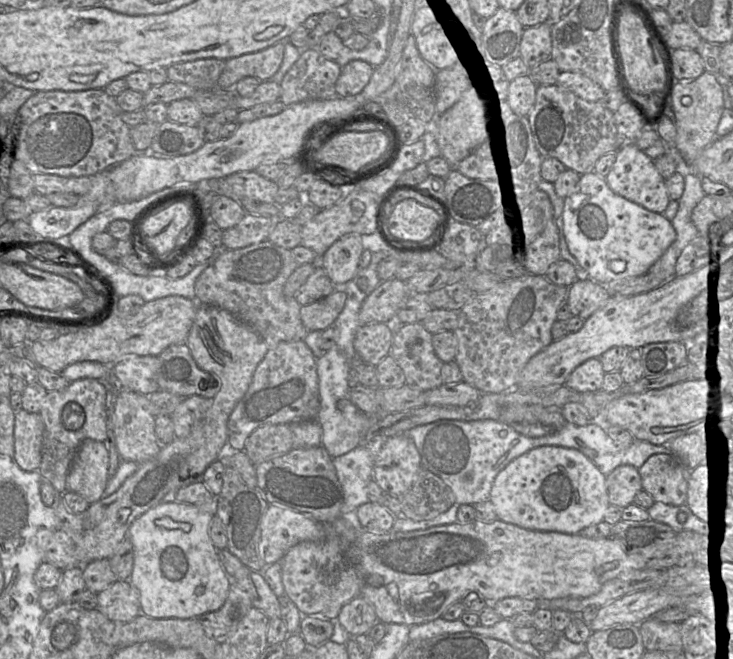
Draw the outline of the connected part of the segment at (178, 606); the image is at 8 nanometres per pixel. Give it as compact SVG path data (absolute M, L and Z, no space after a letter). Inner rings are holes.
M160 502L131 524L127 538L134 550L134 561L129 582L139 593L140 611L155 619L192 619L220 609L228 595L232 579L226 574L209 536L209 526L214 518L209 508L200 508L178 502Z

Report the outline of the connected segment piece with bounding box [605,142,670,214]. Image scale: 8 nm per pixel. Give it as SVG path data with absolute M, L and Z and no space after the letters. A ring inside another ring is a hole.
M626 142L616 152L615 162L605 181L614 193L654 213L662 214L670 201L665 179L656 169L654 160L633 142Z

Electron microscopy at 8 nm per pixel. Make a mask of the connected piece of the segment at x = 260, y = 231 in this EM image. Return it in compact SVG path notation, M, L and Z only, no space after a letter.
M246 213L232 228L223 230L222 246L233 250L244 248L267 239L275 220Z

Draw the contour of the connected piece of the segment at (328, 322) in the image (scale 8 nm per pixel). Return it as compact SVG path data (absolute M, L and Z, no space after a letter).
M336 288L330 295L311 304L301 306L300 317L309 331L323 331L332 327L343 310L346 293L342 288Z

